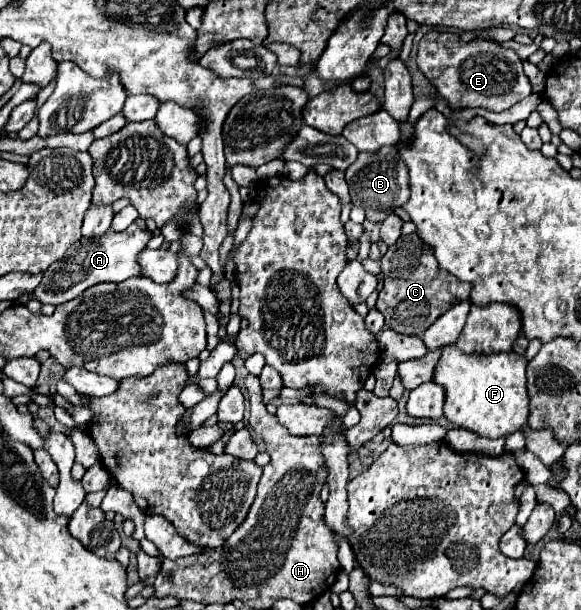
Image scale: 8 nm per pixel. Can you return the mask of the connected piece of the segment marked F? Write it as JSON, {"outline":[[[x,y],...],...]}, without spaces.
{"outline":[[[455,345],[443,347],[435,365],[433,383],[445,389],[443,415],[455,427],[469,429],[481,437],[497,439],[519,431],[529,417],[527,397],[527,359],[513,351],[509,353],[465,353]]]}

